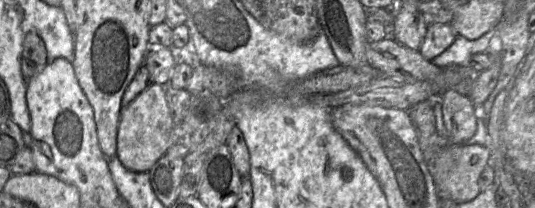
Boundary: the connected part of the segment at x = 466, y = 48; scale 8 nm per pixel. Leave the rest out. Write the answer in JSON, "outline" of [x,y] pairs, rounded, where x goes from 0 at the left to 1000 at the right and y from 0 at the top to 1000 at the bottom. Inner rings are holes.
{"outline":[[[920,139],[888,192],[854,173],[832,245],[807,288],[807,303],[822,327],[845,313],[877,317],[884,264],[912,236],[925,159],[927,144]]]}

